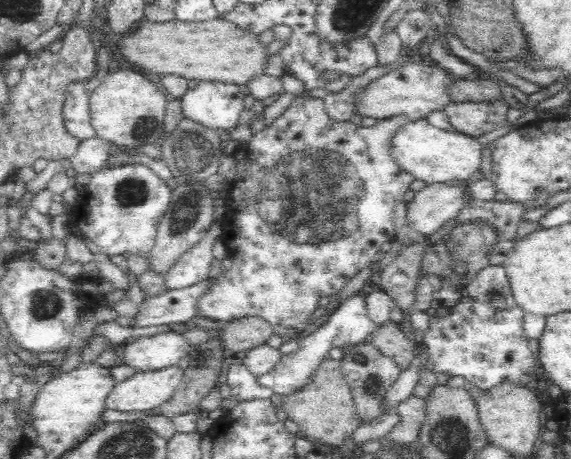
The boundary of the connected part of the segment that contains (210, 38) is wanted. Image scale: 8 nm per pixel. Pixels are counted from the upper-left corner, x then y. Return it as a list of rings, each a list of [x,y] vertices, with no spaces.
[[[177,18],[167,22],[140,19],[129,31],[119,34],[117,52],[129,64],[139,66],[142,70],[153,72],[157,76],[175,75],[189,80],[220,82],[230,85],[245,84],[247,78],[263,72],[263,64],[267,55],[264,54],[265,44],[260,44],[258,37],[245,34],[231,23],[215,18],[213,20],[191,21]]]

